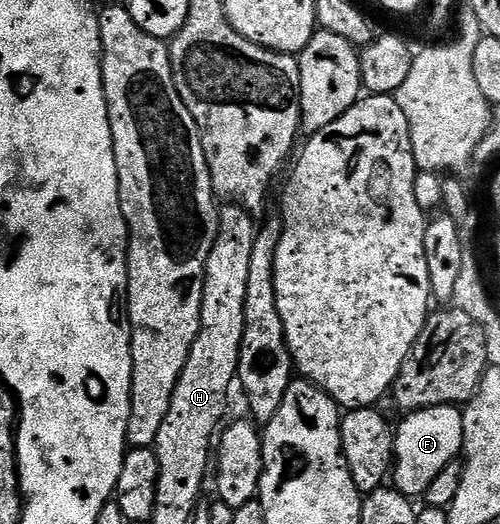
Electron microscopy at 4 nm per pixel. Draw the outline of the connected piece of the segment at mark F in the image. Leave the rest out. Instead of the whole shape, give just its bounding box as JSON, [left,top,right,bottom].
[393,406,464,500]

